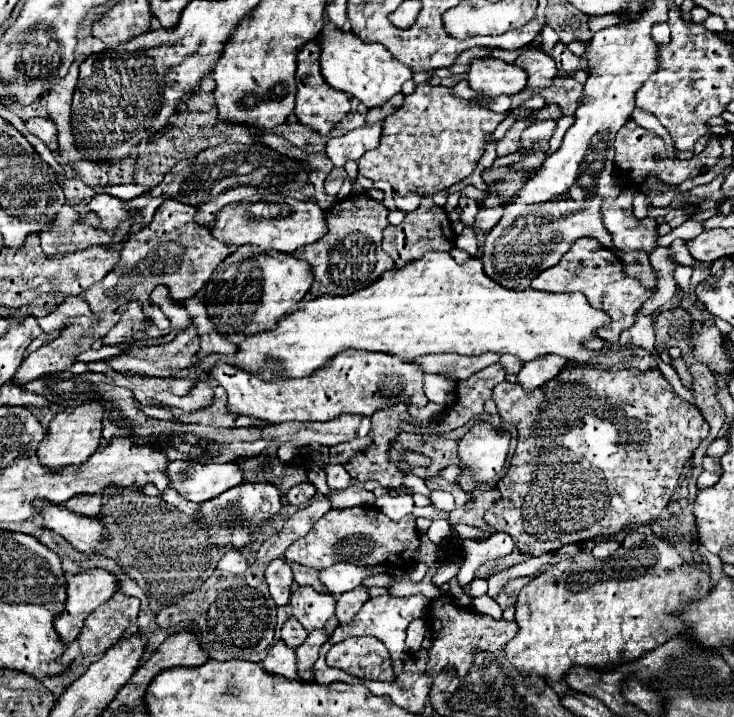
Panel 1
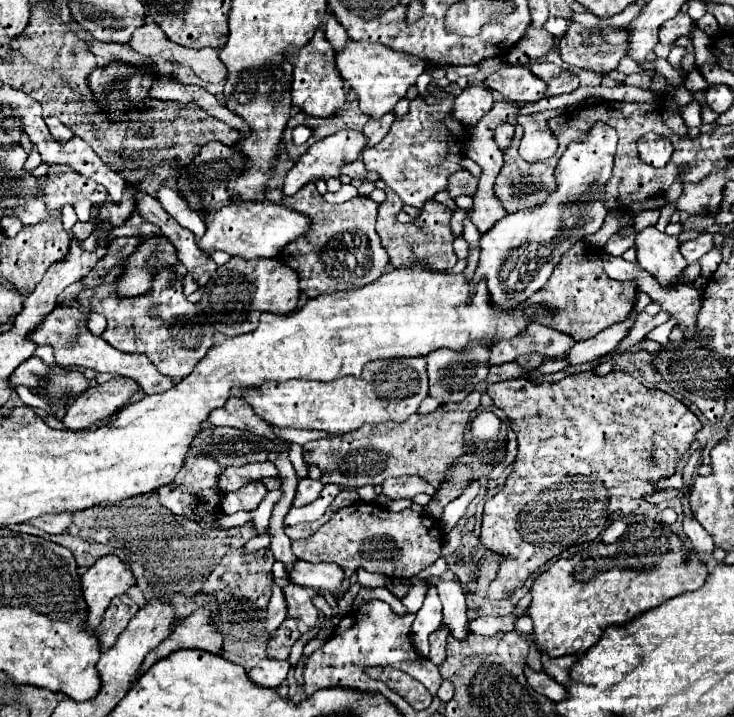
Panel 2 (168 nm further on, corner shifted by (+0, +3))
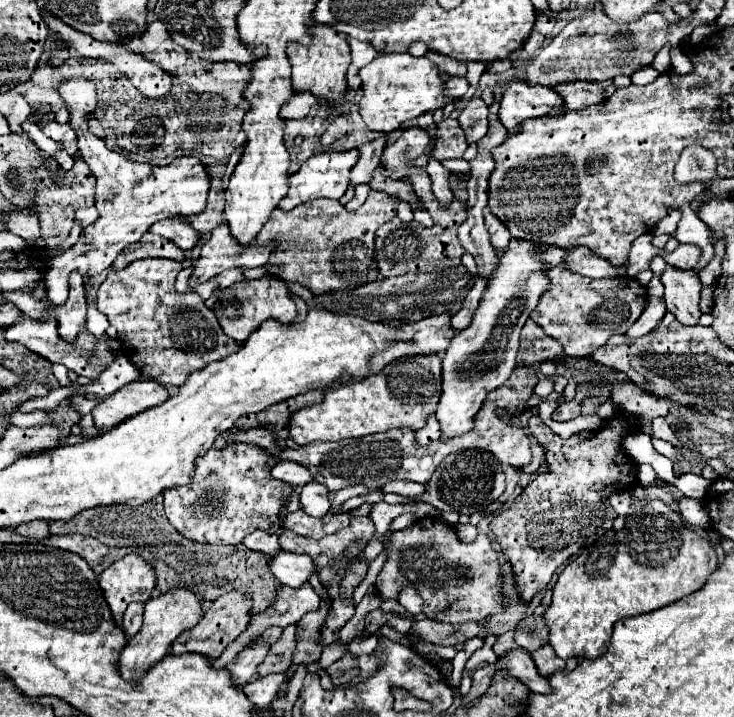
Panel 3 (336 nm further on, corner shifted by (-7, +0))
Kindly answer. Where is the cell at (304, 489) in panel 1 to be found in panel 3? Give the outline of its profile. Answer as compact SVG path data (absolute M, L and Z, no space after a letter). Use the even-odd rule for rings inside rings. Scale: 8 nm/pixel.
M311 481L301 489L301 509L307 515L313 517L323 517L329 511L329 499L327 499L329 491L325 485Z

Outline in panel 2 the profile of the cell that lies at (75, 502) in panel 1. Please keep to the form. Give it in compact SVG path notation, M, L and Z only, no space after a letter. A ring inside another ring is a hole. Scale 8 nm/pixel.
M46 514L46 516L40 516L38 520L30 520L28 524L48 534L62 534L70 524L70 520L72 520L72 514Z

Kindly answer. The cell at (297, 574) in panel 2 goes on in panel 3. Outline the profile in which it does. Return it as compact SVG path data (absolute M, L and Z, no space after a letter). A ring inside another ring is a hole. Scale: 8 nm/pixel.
M279 551L275 557L269 559L273 575L289 587L299 587L311 579L315 573L315 565L309 555L295 555L289 551Z

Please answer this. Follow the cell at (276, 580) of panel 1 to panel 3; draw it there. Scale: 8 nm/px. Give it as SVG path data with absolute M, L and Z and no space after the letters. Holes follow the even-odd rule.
M259 637L257 641L253 641L245 649L241 649L237 653L237 657L227 665L227 669L231 671L233 681L237 685L243 685L243 683L251 681L253 675L257 673L257 665L265 659L267 651L269 651L269 643L263 637Z

